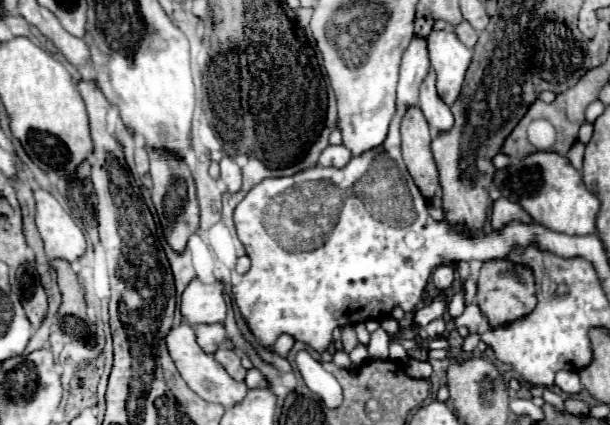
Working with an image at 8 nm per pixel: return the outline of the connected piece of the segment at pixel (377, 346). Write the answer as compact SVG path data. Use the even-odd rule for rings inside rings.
M376 329L370 335L370 343L368 343L370 359L382 359L382 361L386 361L388 359L388 345L390 345L388 333L384 329Z

